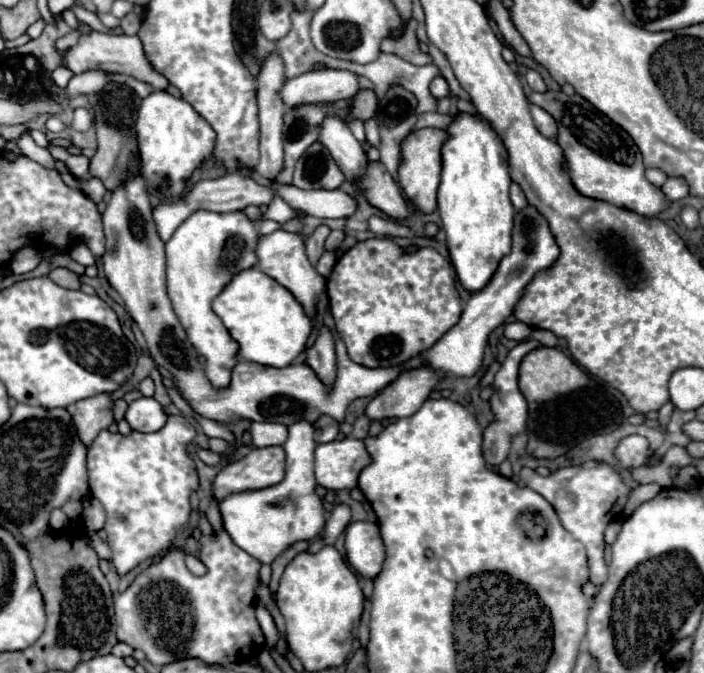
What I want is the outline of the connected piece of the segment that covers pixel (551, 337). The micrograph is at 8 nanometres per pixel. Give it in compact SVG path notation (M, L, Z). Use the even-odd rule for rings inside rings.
M534 329L531 337L536 339L544 347L555 347L558 344L558 338L548 330Z

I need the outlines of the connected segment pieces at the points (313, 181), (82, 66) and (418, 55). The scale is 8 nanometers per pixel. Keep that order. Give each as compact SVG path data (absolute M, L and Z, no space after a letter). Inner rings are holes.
M314 142L308 148L308 152L304 152L304 156L300 156L300 160L296 162L292 184L298 188L334 190L340 188L342 182L344 182L344 174L340 172L330 152L320 142Z
M90 32L82 36L74 48L68 50L64 62L66 62L66 68L70 68L74 74L82 74L86 70L126 74L126 76L132 76L136 80L150 84L154 90L166 90L170 84L164 76L160 76L160 72L152 68L152 64L148 64L148 58L144 56L144 48L138 36L126 36L126 34L116 36L116 34L104 34L104 32Z
M410 24L404 32L404 36L400 40L394 38L384 38L380 44L382 52L392 52L404 60L408 60L410 64L430 64L432 58L430 54L424 54L418 46L416 46L416 32L414 26Z

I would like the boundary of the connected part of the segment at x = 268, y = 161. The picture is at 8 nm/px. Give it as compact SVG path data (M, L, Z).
M272 52L258 74L258 110L260 110L260 160L256 164L256 172L268 180L276 180L276 176L284 170L284 150L282 150L282 128L284 128L284 104L278 96L278 90L284 86L284 64L276 52Z

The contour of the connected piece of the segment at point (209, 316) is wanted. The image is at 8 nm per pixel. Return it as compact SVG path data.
M198 210L186 222L182 222L174 236L166 242L168 296L190 344L204 358L204 374L216 390L228 388L232 380L232 368L238 362L238 344L232 340L222 320L212 312L212 300L236 272L256 264L256 236L258 232L244 212L216 214Z

